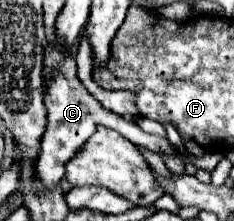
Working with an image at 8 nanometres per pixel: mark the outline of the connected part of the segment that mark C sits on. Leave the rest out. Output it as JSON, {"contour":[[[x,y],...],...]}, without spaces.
{"contour":[[[66,54],[62,62],[56,62],[50,78],[44,84],[44,104],[48,108],[48,126],[46,132],[42,136],[42,152],[40,158],[36,162],[36,176],[42,184],[46,186],[54,186],[62,180],[64,176],[64,166],[66,162],[78,152],[78,148],[96,132],[96,126],[106,126],[112,128],[116,132],[120,132],[124,138],[128,138],[130,142],[134,142],[136,146],[144,146],[150,152],[162,154],[162,156],[178,156],[178,150],[174,148],[174,144],[170,144],[170,140],[166,136],[152,136],[142,132],[134,122],[124,120],[122,116],[106,110],[78,80],[76,74],[76,60]]]}

